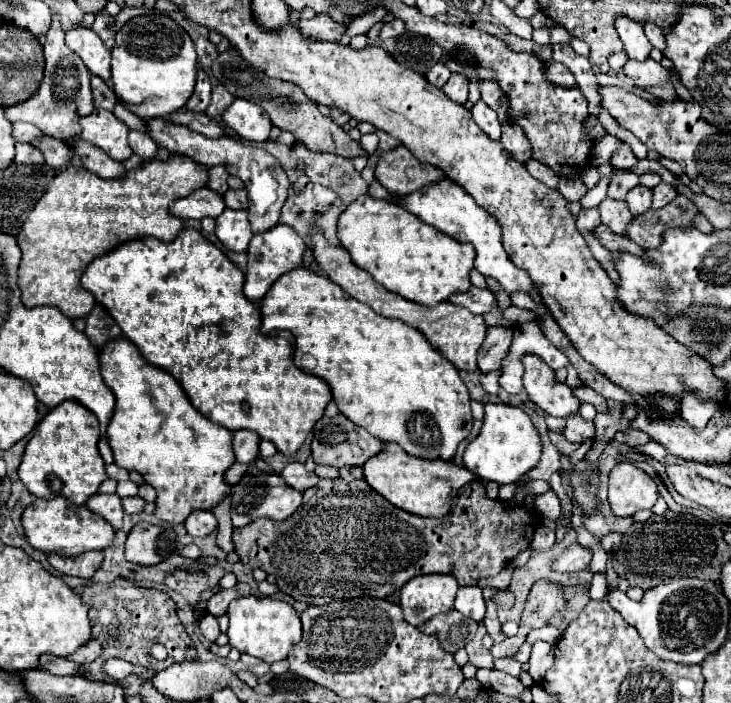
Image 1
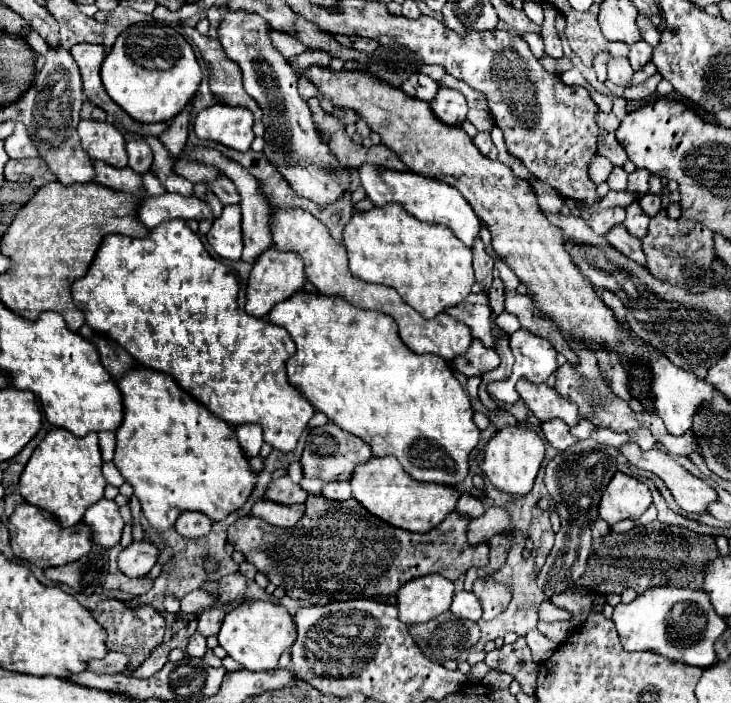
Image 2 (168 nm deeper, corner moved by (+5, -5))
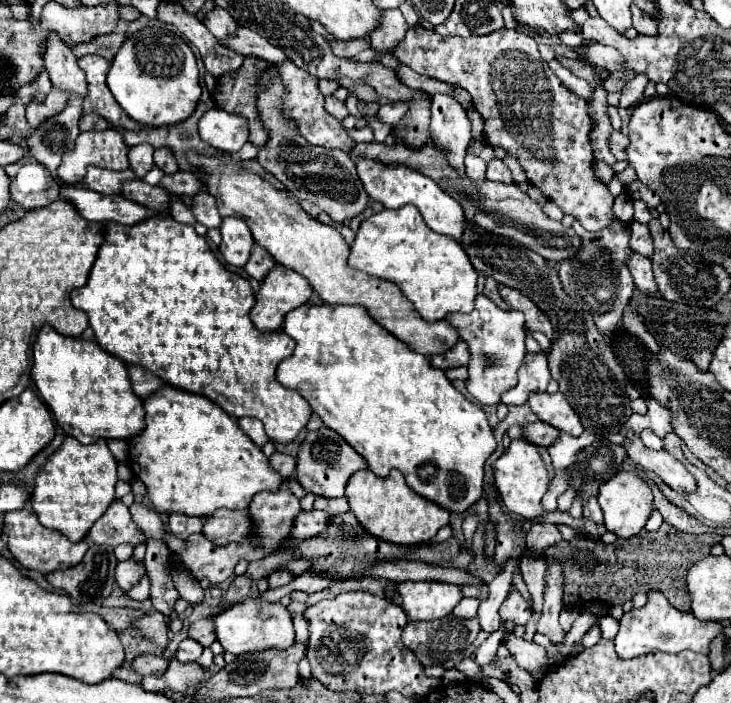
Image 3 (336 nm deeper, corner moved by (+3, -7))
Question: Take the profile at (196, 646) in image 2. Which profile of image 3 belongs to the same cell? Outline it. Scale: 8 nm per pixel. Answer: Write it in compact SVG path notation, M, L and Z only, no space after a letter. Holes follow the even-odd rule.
M185 638L185 640L179 642L175 656L177 656L179 662L195 662L201 656L201 652L203 652L203 646L199 646L191 638Z

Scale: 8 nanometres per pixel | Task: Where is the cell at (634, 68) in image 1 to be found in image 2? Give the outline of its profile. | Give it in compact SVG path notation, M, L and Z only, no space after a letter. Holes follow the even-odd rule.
M611 58L607 64L607 70L609 70L609 80L619 86L627 86L635 74L635 70L631 68L631 62L627 58Z

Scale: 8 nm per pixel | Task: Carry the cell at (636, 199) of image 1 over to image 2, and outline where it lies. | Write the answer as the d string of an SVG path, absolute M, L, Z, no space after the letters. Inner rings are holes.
M631 202L627 206L627 216L625 216L625 228L637 236L637 238L643 238L647 234L647 226L649 226L649 216L639 208L639 202Z

